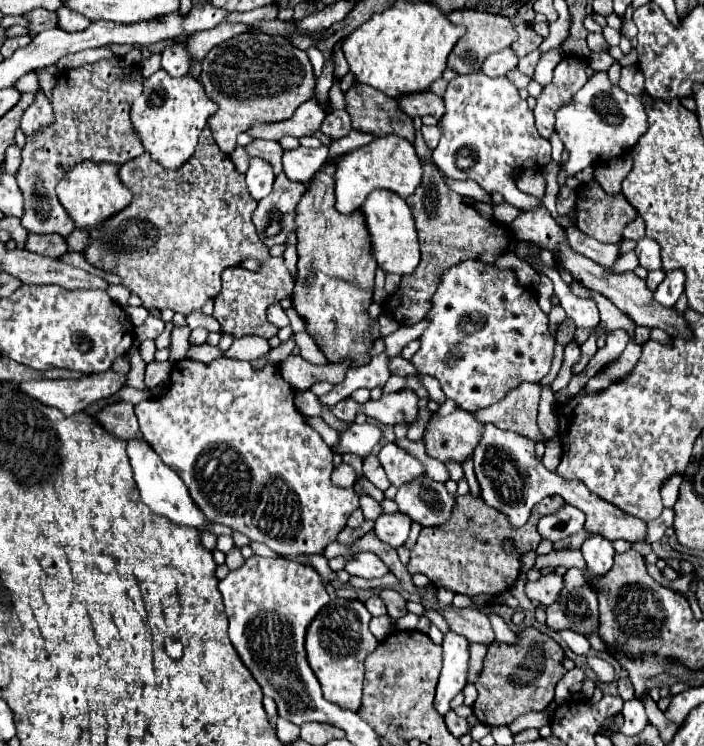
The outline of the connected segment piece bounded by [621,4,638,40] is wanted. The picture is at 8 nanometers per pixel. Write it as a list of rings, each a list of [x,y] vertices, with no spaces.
[[[631,4],[628,5],[626,13],[625,13],[625,22],[622,25],[622,30],[621,34],[628,38],[628,39],[633,39],[634,37],[637,36],[638,29],[636,26],[634,26],[633,20],[632,20],[632,15],[634,13],[633,7],[631,7]]]

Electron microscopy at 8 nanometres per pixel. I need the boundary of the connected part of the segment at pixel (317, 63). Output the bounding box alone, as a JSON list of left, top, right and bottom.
[307,47,325,77]

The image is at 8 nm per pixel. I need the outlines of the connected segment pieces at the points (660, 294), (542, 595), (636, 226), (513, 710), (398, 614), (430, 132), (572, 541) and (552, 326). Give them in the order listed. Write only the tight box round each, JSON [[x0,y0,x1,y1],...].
[[653,271,683,307],[525,573,563,605],[623,217,645,241],[473,629,565,727],[379,589,407,621],[421,127,441,149],[555,529,591,549],[548,305,566,335]]

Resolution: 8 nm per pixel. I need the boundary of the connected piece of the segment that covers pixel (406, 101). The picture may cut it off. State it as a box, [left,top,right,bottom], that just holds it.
[399,91,443,119]

